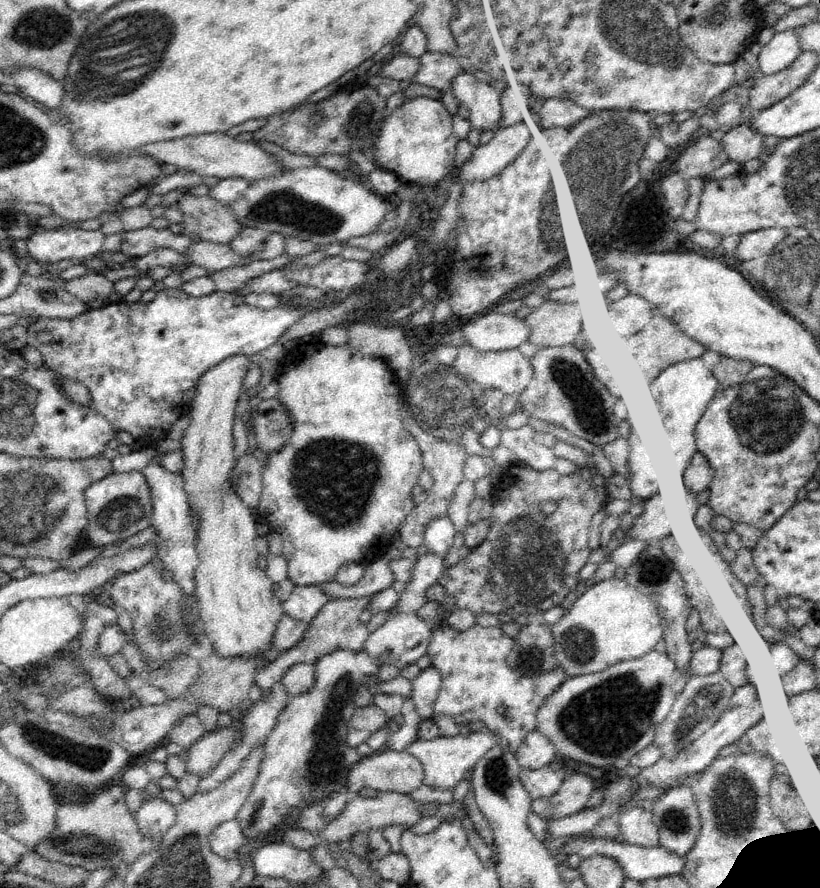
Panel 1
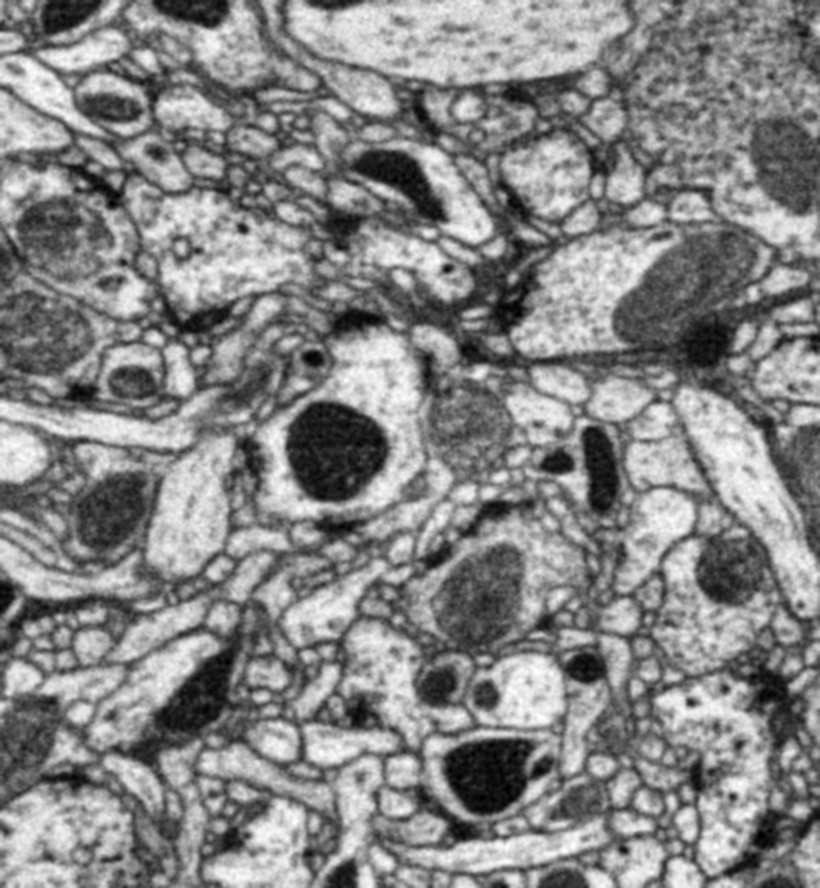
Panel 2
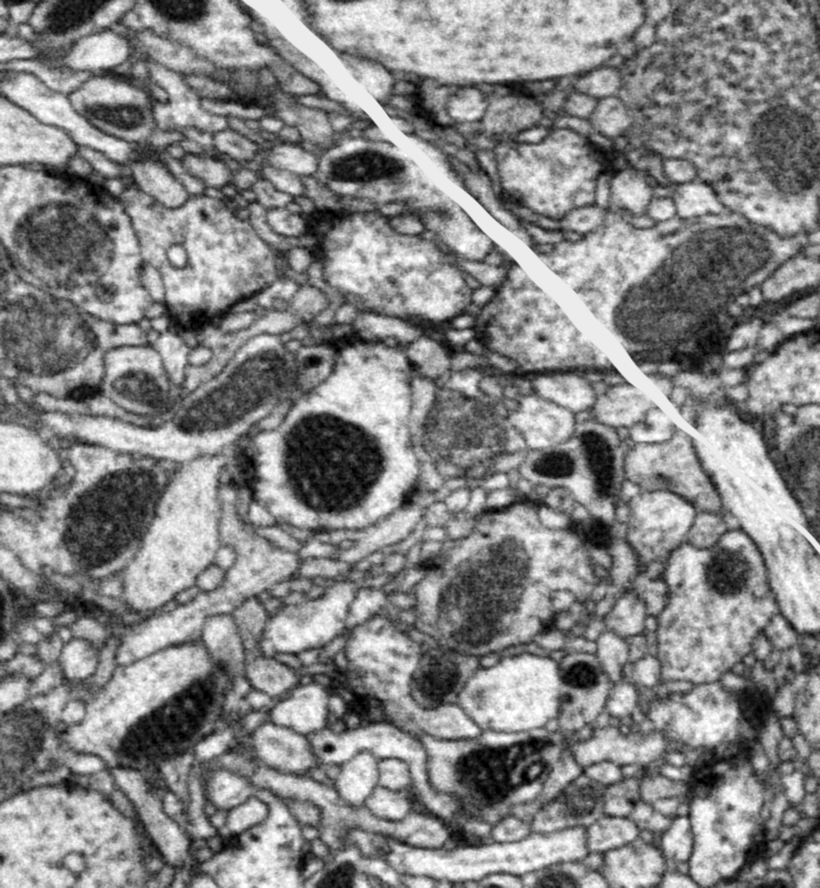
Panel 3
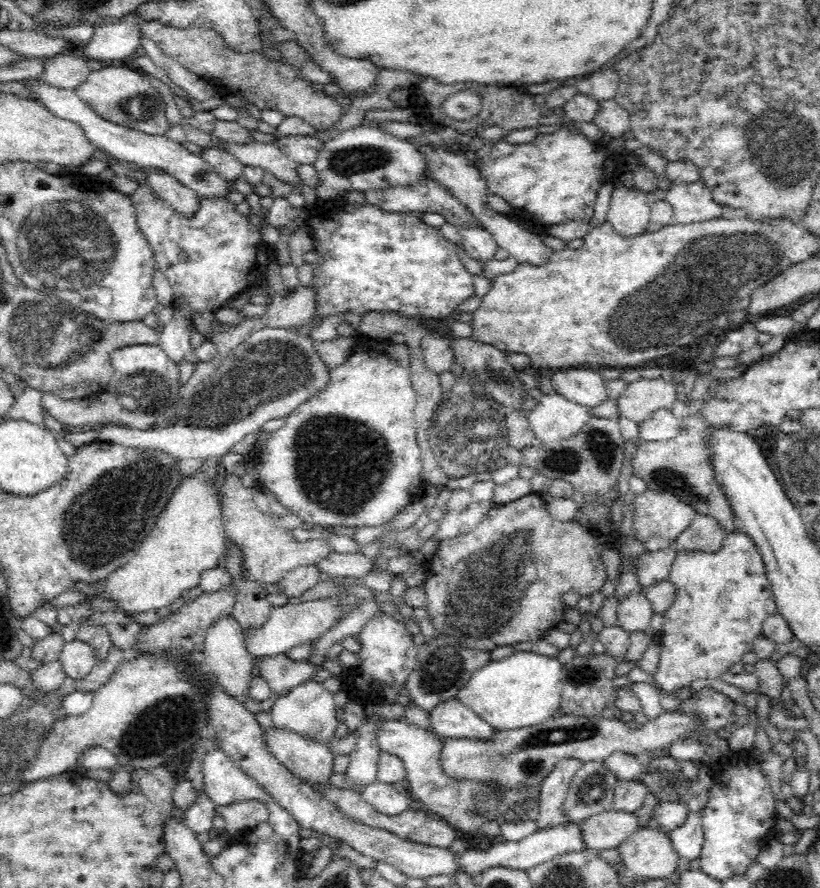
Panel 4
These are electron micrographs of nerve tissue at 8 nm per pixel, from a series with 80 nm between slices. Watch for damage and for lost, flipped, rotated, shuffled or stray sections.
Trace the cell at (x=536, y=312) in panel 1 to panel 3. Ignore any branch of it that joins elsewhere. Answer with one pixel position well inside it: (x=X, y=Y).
(x=624, y=405)

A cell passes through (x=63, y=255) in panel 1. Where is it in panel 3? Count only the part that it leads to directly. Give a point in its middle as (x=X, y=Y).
(x=184, y=110)

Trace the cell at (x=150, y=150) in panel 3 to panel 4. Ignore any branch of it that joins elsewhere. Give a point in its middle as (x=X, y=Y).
(x=183, y=200)

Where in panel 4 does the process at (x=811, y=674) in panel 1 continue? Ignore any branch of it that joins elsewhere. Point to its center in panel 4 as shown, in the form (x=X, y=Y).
(x=611, y=828)

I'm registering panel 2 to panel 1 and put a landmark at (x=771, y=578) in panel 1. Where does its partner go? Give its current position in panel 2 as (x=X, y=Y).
(x=668, y=720)

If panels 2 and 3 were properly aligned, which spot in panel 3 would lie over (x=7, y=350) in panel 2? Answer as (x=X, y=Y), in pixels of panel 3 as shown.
(x=6, y=351)

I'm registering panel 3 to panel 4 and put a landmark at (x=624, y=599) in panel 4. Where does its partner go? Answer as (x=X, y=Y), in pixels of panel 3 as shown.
(x=623, y=600)

